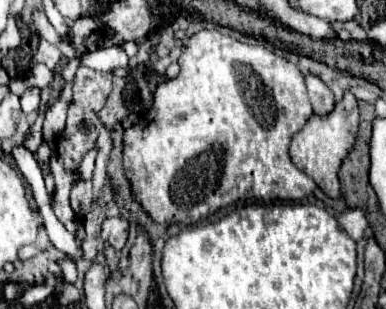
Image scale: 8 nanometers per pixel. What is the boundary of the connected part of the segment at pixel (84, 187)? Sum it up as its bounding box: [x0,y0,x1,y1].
[70,181,92,221]

